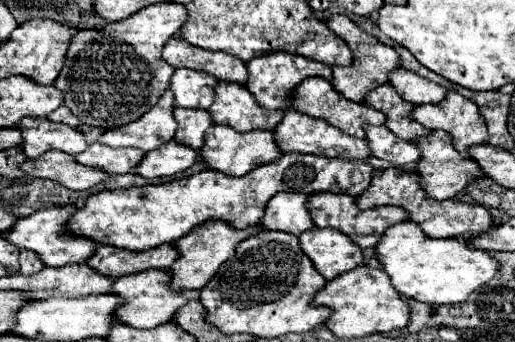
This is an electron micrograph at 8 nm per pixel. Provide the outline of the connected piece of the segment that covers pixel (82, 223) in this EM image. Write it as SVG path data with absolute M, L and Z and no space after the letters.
M281 154L275 162L261 164L253 168L249 174L241 178L225 176L215 170L203 170L199 174L193 174L189 178L165 182L159 186L141 186L141 188L127 188L127 190L105 190L99 194L93 194L87 198L85 206L77 210L69 222L67 230L69 234L89 238L97 244L109 244L131 252L143 252L149 248L157 248L161 244L171 244L173 240L179 240L181 236L189 234L195 226L207 222L207 220L223 220L229 226L243 230L247 226L255 226L259 218L265 212L267 202L277 192L297 192L297 194L315 194L315 192L333 192L333 194L349 194L359 196L367 190L373 176L373 168L365 160L341 160L341 158L321 158L311 154Z

